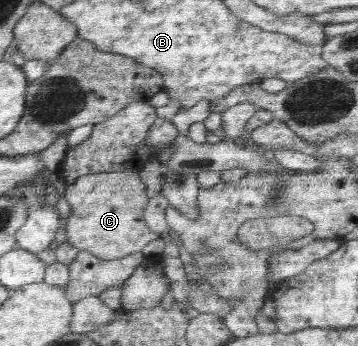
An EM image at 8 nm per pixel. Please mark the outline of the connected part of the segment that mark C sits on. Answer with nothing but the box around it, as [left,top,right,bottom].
[64,171,160,260]

